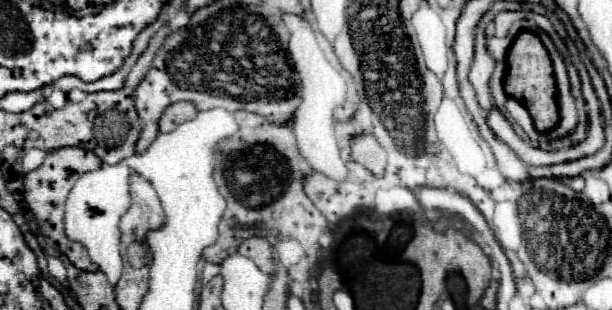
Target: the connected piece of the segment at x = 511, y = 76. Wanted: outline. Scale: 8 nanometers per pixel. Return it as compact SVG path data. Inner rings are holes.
M523 31L517 35L509 57L507 57L509 69L505 77L505 93L517 101L523 101L527 111L533 117L533 123L537 131L545 133L553 129L559 121L559 105L557 105L557 87L555 87L555 75L553 75L553 65L549 59L547 49L539 41L537 35Z

